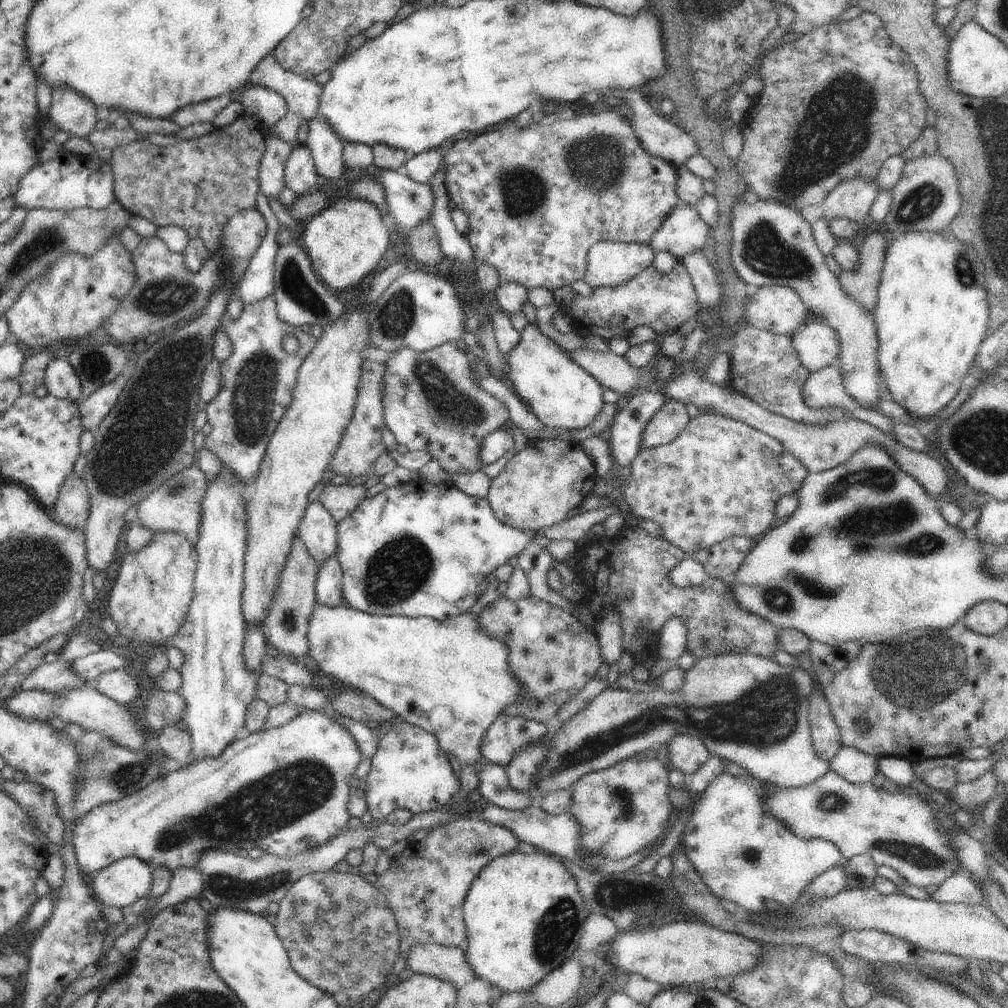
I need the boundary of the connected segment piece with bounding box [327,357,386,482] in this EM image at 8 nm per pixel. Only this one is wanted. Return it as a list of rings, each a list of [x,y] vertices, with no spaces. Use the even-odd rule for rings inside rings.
[[[364,357],[354,414],[352,414],[352,420],[350,420],[344,436],[342,436],[338,450],[334,452],[334,458],[328,464],[327,470],[331,474],[334,472],[338,476],[360,482],[370,476],[374,462],[385,452],[385,444],[382,440],[382,429],[386,427],[384,406],[382,406],[382,378],[384,378],[384,372],[386,372],[384,362]]]

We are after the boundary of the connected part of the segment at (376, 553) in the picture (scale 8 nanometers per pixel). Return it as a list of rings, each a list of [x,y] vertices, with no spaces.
[[[422,479],[394,488],[383,487],[379,494],[365,498],[350,516],[340,520],[337,530],[345,604],[374,616],[430,617],[438,621],[470,610],[478,600],[479,584],[498,566],[515,561],[535,534],[500,522],[487,499],[468,496],[450,482]]]

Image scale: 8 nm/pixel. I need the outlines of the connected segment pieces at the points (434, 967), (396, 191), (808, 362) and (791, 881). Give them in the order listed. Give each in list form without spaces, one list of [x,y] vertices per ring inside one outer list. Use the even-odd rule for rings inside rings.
[[[416,944],[406,956],[406,963],[414,973],[430,974],[454,984],[456,991],[477,980],[474,970],[466,962],[464,947],[440,944]]]
[[[385,170],[378,176],[386,190],[388,214],[401,230],[426,224],[434,214],[434,194],[429,183],[419,184],[400,171]]]
[[[810,322],[798,334],[791,334],[789,337],[799,360],[811,374],[828,368],[830,364],[836,366],[842,348],[840,348],[838,332],[834,328],[818,322]]]
[[[724,772],[715,776],[702,792],[702,798],[692,808],[691,818],[684,826],[683,846],[686,858],[691,866],[702,878],[702,882],[716,898],[735,902],[741,912],[755,912],[760,910],[780,909],[795,905],[802,892],[820,874],[837,867],[838,860],[842,858],[840,850],[834,842],[822,838],[804,840],[795,836],[794,832],[776,816],[768,814],[764,806],[764,798],[768,798],[768,788],[776,788],[776,784],[760,778],[750,776],[736,776]]]

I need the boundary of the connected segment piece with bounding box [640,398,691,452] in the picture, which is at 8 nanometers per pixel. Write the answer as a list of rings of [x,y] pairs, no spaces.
[[[669,398],[648,422],[642,434],[644,444],[640,446],[640,452],[672,442],[684,430],[690,419],[691,415],[688,413],[686,404],[679,399]]]

